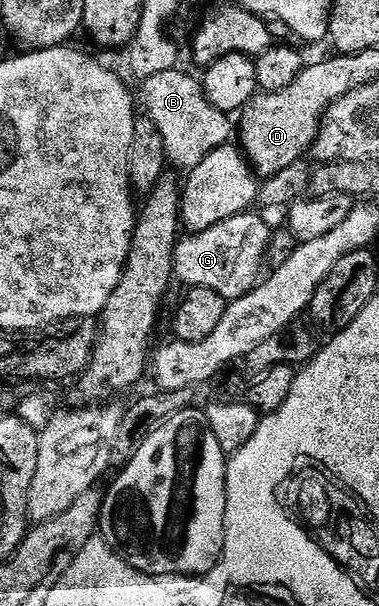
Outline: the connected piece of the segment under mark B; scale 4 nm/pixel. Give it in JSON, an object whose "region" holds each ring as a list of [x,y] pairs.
{"region":[[[179,67],[154,74],[143,81],[144,108],[146,115],[153,120],[154,126],[164,139],[167,159],[178,163],[184,170],[191,170],[214,150],[229,143],[234,136],[234,120],[229,113],[223,112],[208,100],[203,83],[188,72],[180,72]]]}

